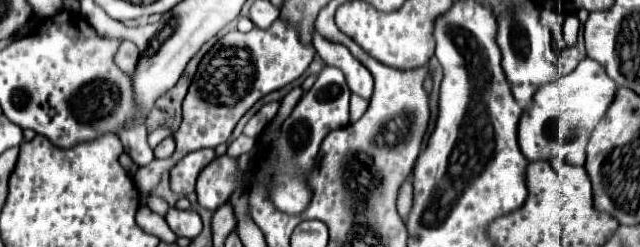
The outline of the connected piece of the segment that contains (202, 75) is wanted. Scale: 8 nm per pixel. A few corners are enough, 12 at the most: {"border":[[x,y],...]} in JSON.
{"border":[[277,18],[203,56],[175,154],[137,170],[149,194],[185,154],[227,142],[259,98],[297,80],[315,48]]}

